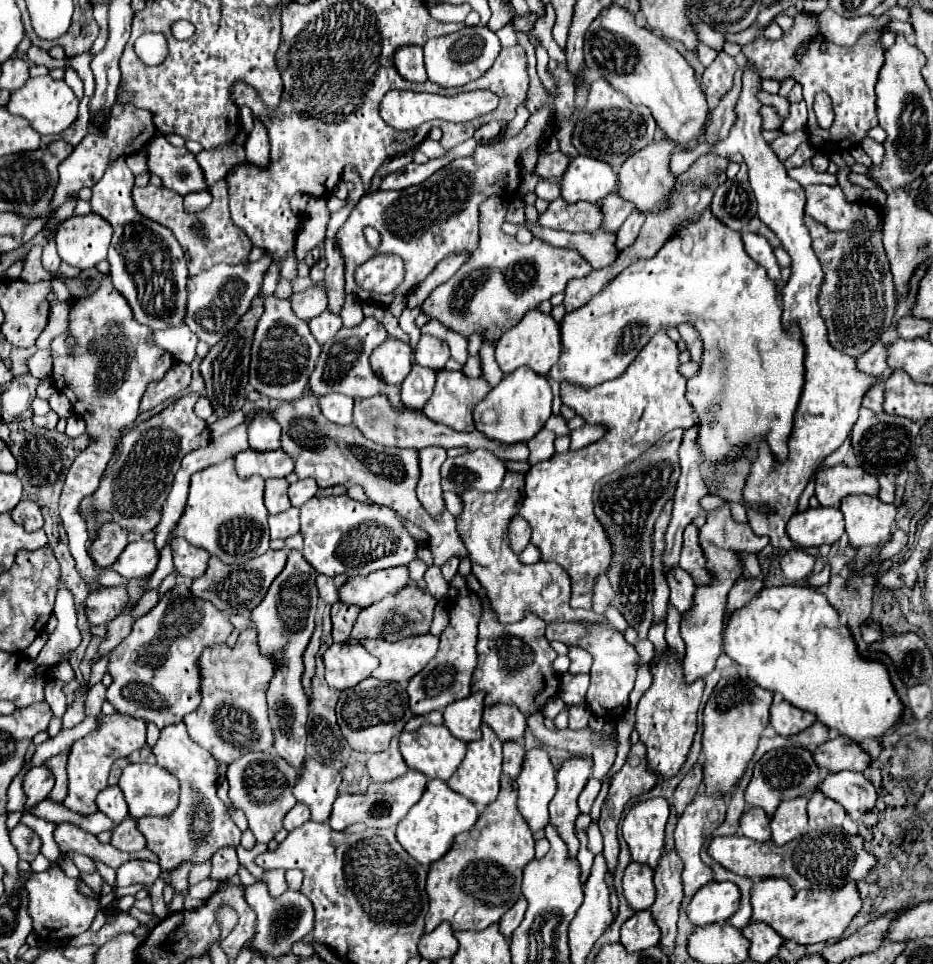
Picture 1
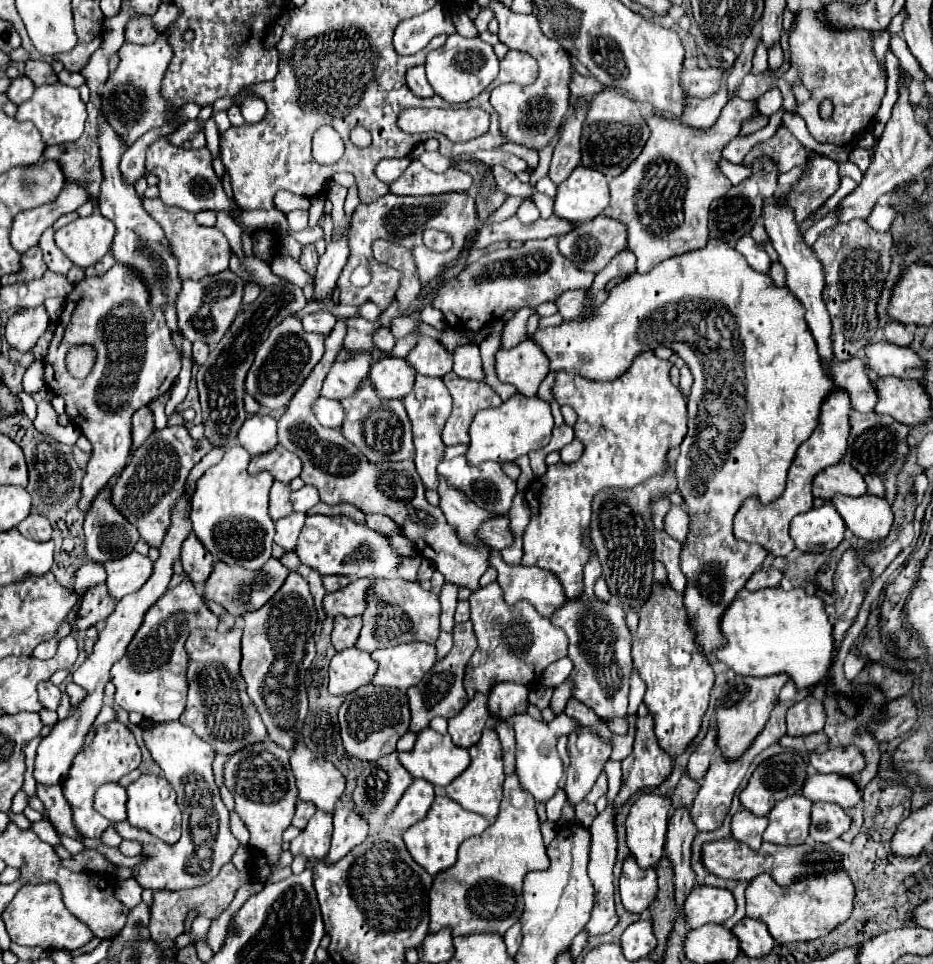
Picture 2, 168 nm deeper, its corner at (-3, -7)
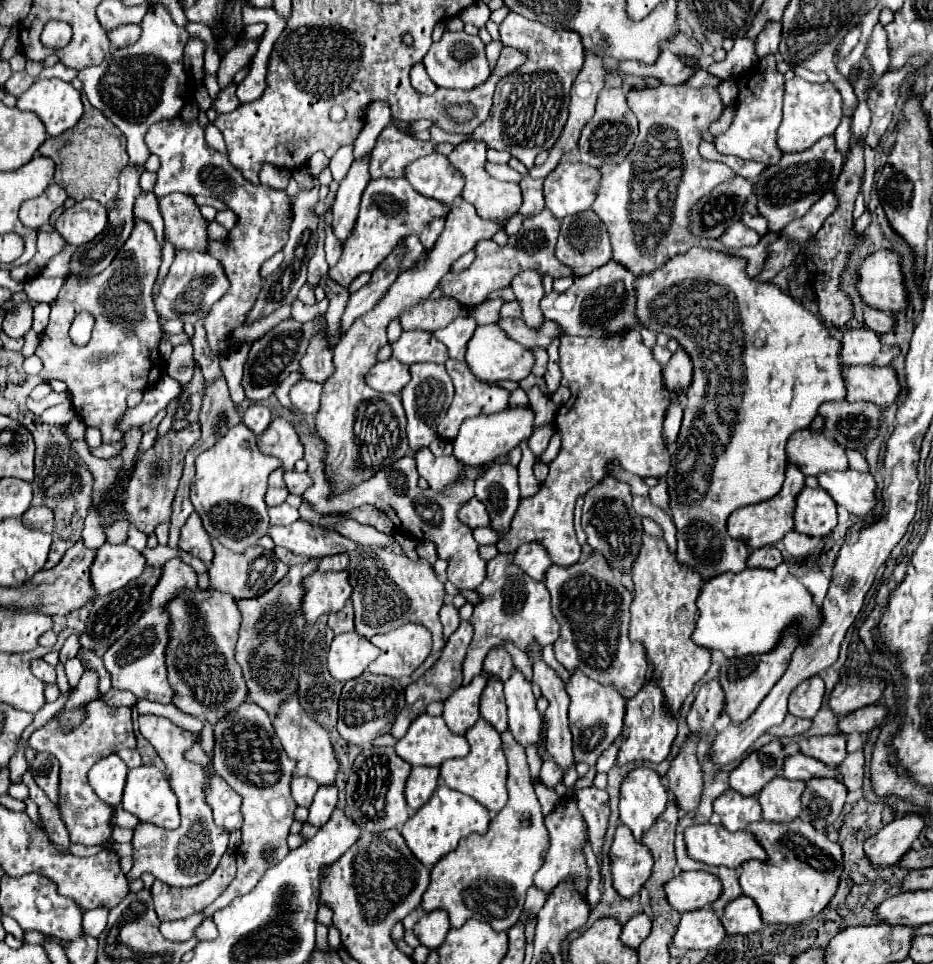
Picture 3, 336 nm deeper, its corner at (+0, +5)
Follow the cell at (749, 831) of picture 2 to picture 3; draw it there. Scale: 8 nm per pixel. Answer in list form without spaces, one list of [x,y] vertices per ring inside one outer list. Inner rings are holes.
[[[727,790],[715,800],[715,814],[719,814],[721,824],[735,832],[735,830],[745,830],[749,824],[761,820],[761,808],[757,798],[747,798],[735,790]]]

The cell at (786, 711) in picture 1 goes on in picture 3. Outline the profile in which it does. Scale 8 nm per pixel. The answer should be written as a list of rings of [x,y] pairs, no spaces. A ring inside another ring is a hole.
[[[813,676],[799,684],[789,696],[789,714],[799,718],[813,718],[823,702],[825,684],[819,676]]]

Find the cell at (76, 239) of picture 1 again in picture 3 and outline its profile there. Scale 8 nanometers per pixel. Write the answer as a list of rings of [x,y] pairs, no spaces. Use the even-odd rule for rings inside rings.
[[[83,200],[65,210],[55,228],[65,238],[65,242],[73,246],[81,246],[91,242],[99,232],[103,232],[107,224],[107,208],[97,200]]]

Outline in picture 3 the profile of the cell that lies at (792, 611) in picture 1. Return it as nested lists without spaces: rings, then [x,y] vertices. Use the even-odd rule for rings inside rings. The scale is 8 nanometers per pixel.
[[[745,568],[739,574],[719,574],[705,582],[697,608],[699,620],[693,642],[709,650],[721,650],[727,658],[773,652],[791,626],[799,626],[801,640],[807,640],[809,632],[823,622],[821,608],[813,602],[809,590],[793,574],[777,576],[775,570]]]

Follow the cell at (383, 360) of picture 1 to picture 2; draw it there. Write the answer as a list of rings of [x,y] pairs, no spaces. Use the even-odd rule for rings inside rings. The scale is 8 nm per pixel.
[[[382,356],[382,360],[370,368],[374,390],[384,400],[402,400],[414,388],[414,374],[404,358],[394,356]]]

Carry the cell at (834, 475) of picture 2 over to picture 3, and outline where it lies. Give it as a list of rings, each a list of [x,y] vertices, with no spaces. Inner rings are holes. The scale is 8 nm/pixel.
[[[807,430],[795,432],[787,444],[787,460],[799,466],[805,476],[819,476],[823,472],[849,468],[843,446],[825,434],[811,434]]]

